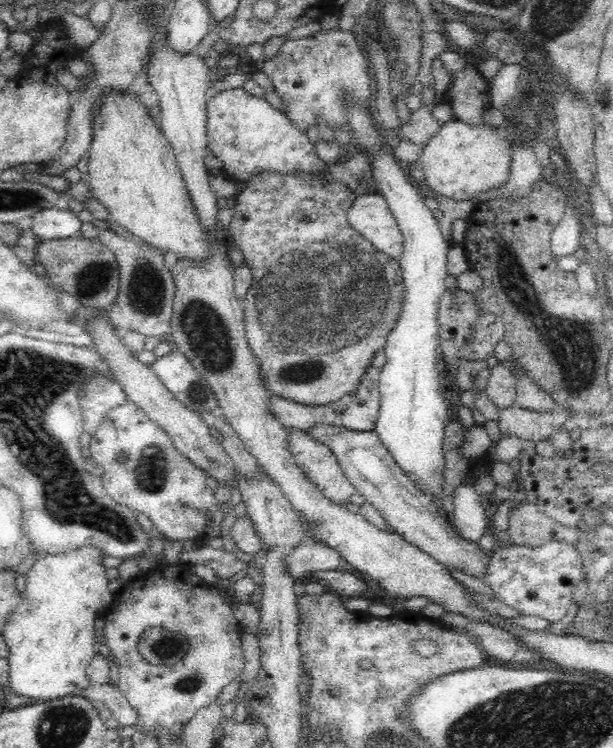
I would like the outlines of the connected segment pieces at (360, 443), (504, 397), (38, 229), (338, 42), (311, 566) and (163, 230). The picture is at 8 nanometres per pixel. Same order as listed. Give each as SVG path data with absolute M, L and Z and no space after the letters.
M316 424L307 432L308 436L330 448L344 476L354 485L356 492L365 498L365 502L380 512L392 532L434 557L440 564L458 568L479 579L484 578L491 552L482 553L478 542L470 542L458 535L449 515L440 514L434 503L416 488L398 467L375 431L352 431L343 426Z
M498 363L491 368L486 395L500 409L516 406L515 376L508 363Z
M58 206L43 208L30 219L32 232L40 241L79 236L83 223L77 213Z
M334 28L329 31L319 30L306 38L300 38L300 40L286 40L276 56L270 60L260 62L256 67L269 76L274 92L286 104L285 115L296 128L306 133L308 126L317 126L318 118L323 118L330 128L337 128L342 132L350 133L348 123L346 123L348 119L344 115L346 99L344 99L344 93L342 92L344 90L351 92L353 102L361 102L363 106L371 107L374 103L374 97L371 93L372 88L370 87L373 82L372 76L362 51L352 31Z
M322 542L300 545L286 556L286 569L292 578L306 576L316 570L339 570L344 563L341 554Z
M130 88L108 90L98 98L98 108L92 120L92 142L88 152L89 182L93 198L104 206L111 218L126 228L133 237L164 252L175 252L177 258L206 260L210 256L210 239L202 229L190 193L182 178L173 148L157 127L147 108Z

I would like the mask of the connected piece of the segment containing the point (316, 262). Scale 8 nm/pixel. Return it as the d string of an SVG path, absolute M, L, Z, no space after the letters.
M296 170L294 174L281 172L262 172L254 174L245 181L246 187L235 196L235 206L232 208L232 220L229 230L223 232L228 243L236 244L242 251L244 261L252 271L252 284L242 305L245 314L245 335L256 359L258 359L261 378L266 383L266 389L272 394L291 402L309 406L331 405L340 401L346 394L356 392L365 372L370 368L374 355L385 347L388 335L396 321L400 318L400 311L405 295L402 269L399 260L390 258L380 252L370 241L358 234L347 219L348 209L352 206L358 192L350 191L344 183L326 183L322 175L313 172Z

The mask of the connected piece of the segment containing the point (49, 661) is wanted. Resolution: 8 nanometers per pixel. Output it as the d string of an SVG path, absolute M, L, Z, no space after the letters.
M80 546L80 548L72 548L72 550L66 550L66 552L62 552L62 554L41 553L35 560L34 564L32 564L32 568L24 574L26 577L25 590L21 592L21 599L18 606L9 616L8 622L4 625L4 628L2 629L2 636L9 650L7 656L8 669L10 669L8 685L12 688L12 690L14 690L14 692L17 692L20 696L32 698L34 702L44 702L44 700L62 698L62 696L83 696L91 701L99 700L106 706L104 711L105 715L114 718L114 720L118 722L118 728L122 728L128 725L133 726L133 724L138 720L138 711L130 706L130 703L126 700L126 697L120 690L117 690L115 686L110 683L96 684L91 680L88 680L87 677L88 666L90 665L90 662L96 652L96 646L94 643L94 639L96 638L94 635L94 619L105 613L116 595L112 594L112 592L108 590L107 583L111 577L111 572L104 568L104 565L102 564L102 558L104 557L105 554L103 554L99 548L94 548L93 546Z

